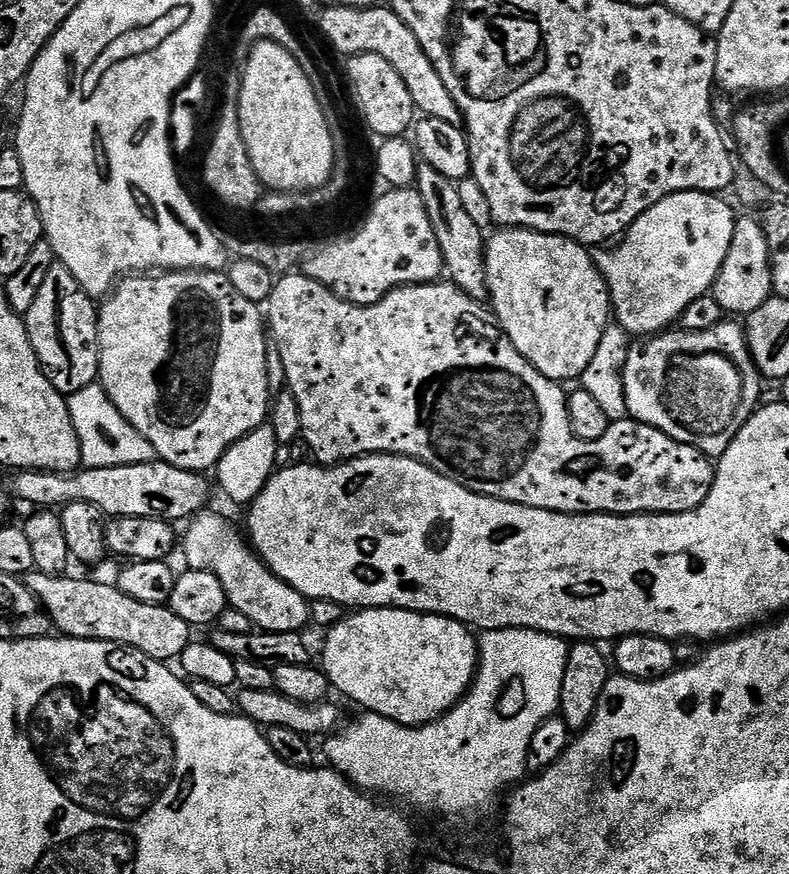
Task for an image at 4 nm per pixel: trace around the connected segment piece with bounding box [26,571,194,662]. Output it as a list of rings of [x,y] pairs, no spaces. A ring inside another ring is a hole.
[[[33,571],[31,575],[27,577],[27,586],[40,600],[40,605],[44,607],[48,612],[48,617],[52,620],[55,631],[57,633],[63,634],[65,637],[74,640],[103,640],[105,644],[109,646],[127,646],[129,649],[145,652],[150,660],[159,660],[161,662],[172,662],[175,661],[182,653],[186,650],[188,644],[193,643],[194,632],[193,625],[187,624],[182,618],[178,618],[178,614],[174,614],[172,609],[163,604],[148,604],[146,601],[138,601],[134,597],[128,597],[126,593],[120,591],[120,589],[111,584],[99,584],[96,580],[71,580],[68,574],[61,574],[58,576],[48,576],[44,572]]]

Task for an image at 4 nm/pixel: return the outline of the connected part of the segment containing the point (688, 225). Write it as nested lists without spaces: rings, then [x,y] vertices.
[[[711,192],[670,194],[662,198],[662,202],[654,202],[650,210],[646,210],[631,224],[619,243],[612,246],[617,248],[609,247],[595,253],[596,266],[608,283],[610,308],[619,327],[625,328],[636,338],[659,334],[671,329],[679,321],[680,315],[684,313],[686,306],[690,306],[690,302],[694,302],[694,298],[711,293],[722,270],[722,262],[726,262],[738,219],[737,213],[732,213],[731,206],[724,198],[723,195]]]

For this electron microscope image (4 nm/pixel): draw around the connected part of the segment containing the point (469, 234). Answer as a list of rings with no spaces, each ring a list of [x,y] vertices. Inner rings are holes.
[[[424,166],[417,171],[414,187],[426,206],[426,214],[430,214],[434,234],[438,234],[438,246],[442,250],[447,279],[461,288],[472,300],[487,301],[489,299],[488,279],[484,265],[486,236],[482,229],[474,226],[473,220],[467,216],[462,201],[458,199],[456,184],[450,178],[438,174],[438,170]]]

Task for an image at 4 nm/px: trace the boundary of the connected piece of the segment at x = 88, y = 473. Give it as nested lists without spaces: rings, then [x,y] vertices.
[[[163,462],[109,468],[81,467],[67,474],[16,470],[9,476],[12,477],[8,480],[7,495],[33,504],[31,507],[36,510],[56,510],[66,504],[89,504],[108,518],[149,516],[155,520],[177,522],[197,515],[208,500],[208,484],[201,473],[187,472]]]

